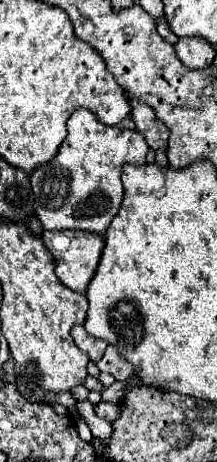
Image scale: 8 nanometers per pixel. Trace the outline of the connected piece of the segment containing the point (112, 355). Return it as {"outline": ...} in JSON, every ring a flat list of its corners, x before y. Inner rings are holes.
{"outline":[[107,346,107,350,105,350,105,354,103,354,103,358,99,360,99,370,101,372,109,372,115,380,127,380,127,378,131,378,131,374,135,374,137,370,135,370,135,366,131,364,131,362,127,362,119,352,117,352,117,348,115,346]]}

